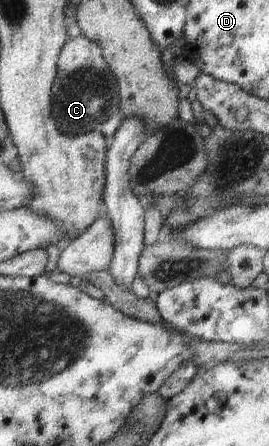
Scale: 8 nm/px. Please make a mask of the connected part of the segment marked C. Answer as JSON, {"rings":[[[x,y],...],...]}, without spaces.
{"rings":[[[83,35],[69,38],[61,50],[57,79],[52,87],[52,112],[61,133],[70,137],[99,132],[104,121],[121,115],[120,101],[120,85],[104,58],[101,44]]]}

